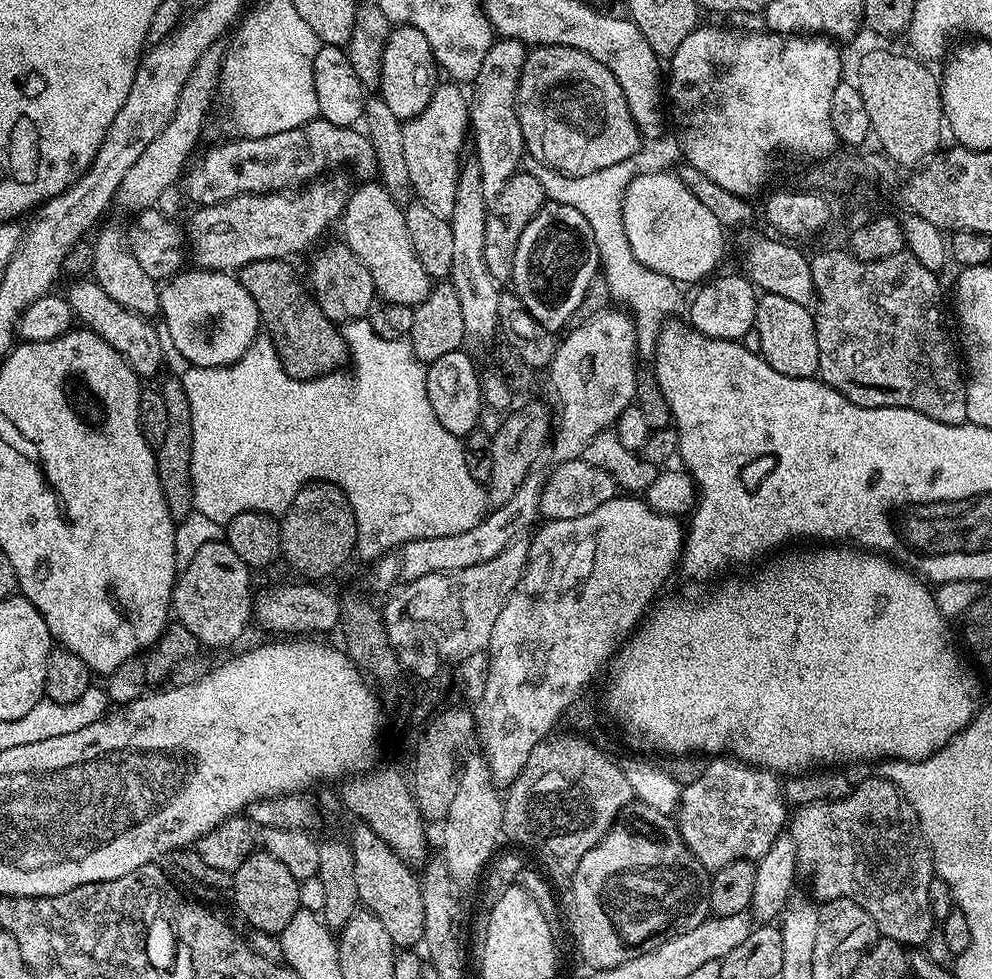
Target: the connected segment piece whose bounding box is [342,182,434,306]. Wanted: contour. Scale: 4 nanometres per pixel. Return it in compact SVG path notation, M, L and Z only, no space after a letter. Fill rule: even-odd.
M364 182L361 188L353 187L348 200L344 204L342 225L344 224L343 243L360 261L366 270L370 270L370 278L376 287L379 299L389 300L395 304L418 305L431 294L434 281L422 270L422 262L418 262L418 254L414 254L414 242L410 242L410 230L406 230L406 218L401 205L396 204L380 182Z

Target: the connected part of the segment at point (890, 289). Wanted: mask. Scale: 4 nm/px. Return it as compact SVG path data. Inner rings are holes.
M832 248L811 257L810 278L814 278L816 291L814 319L819 379L863 408L905 408L943 424L967 421L968 385L962 371L958 340L949 313L948 316L944 313L944 292L940 289L941 277L937 273L926 270L926 266L907 250L881 260L861 262L847 250L839 252Z

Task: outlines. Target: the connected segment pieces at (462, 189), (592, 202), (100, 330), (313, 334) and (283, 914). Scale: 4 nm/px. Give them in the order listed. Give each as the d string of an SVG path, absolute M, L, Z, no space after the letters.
M468 162L461 167L460 176L456 180L456 205L450 217L454 234L454 262L450 283L458 294L458 302L462 305L462 322L466 322L466 330L473 337L497 335L500 328L498 316L498 298L501 285L490 274L486 267L486 218L489 201L482 194L482 178L478 166Z
M631 163L618 166L606 166L606 170L598 170L594 174L566 176L563 172L544 170L539 173L544 187L545 197L553 204L574 206L586 222L590 222L590 230L594 230L594 246L598 246L600 255L600 272L608 281L616 280L648 280L636 292L632 300L630 315L636 324L636 350L641 357L655 357L660 330L664 327L668 316L680 304L681 285L669 276L657 276L654 270L642 266L638 258L634 258L634 250L630 250L630 242L626 238L626 230L622 222L622 202L624 191L636 175Z
M85 278L69 285L66 299L72 307L73 317L79 323L81 320L84 323L81 325L86 326L87 331L110 342L110 346L114 346L114 350L118 350L118 354L126 358L126 362L135 370L137 376L147 378L154 375L164 360L164 348L160 345L160 336L152 325L153 321L114 302L114 298L110 298L110 294L106 294L106 290L102 290L102 286L96 283L95 279Z
M260 259L237 271L236 277L241 286L255 300L258 306L259 316L263 329L272 337L275 342L276 352L279 354L280 364L291 377L299 380L312 380L314 377L324 376L328 372L339 371L349 361L348 344L344 340L343 333L332 320L326 319L318 306L311 291L299 283L300 280L295 270L289 265L289 261Z
M257 850L252 852L246 858L246 862L242 862L242 866L238 866L236 872L231 873L232 886L230 895L236 903L236 908L240 911L240 916L255 931L260 934L279 934L282 930L286 930L290 918L294 918L294 914L301 907L299 900L299 890L301 881L294 878L294 874L290 874L290 870L286 870L286 866L282 866L282 862L278 862L278 858L274 858L269 852Z

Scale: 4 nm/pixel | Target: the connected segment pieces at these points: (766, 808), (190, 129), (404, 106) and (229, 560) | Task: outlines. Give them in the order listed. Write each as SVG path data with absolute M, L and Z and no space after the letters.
M724 754L709 759L704 765L702 776L680 790L680 837L684 839L694 858L698 858L698 862L702 862L702 866L709 870L721 868L735 860L761 860L766 850L770 850L770 846L774 846L774 842L785 831L789 816L789 809L784 802L782 780L777 773L770 772L767 768L757 768L754 764L745 764L742 760L729 758Z
M223 41L212 43L210 48L198 58L194 70L186 80L186 85L182 86L178 106L170 122L166 122L162 134L158 134L158 138L154 138L154 142L150 142L150 146L142 150L138 162L134 162L130 170L126 170L126 178L122 178L116 191L115 203L121 204L129 214L143 212L145 208L157 207L161 203L159 200L163 198L164 191L175 180L177 183L181 179L182 171L191 159L192 150L202 134L214 90L216 88L217 91L222 80L225 47Z
M409 24L393 27L392 33L386 38L386 50L382 54L382 74L378 85L378 95L390 106L391 113L396 114L400 121L413 120L430 102L438 83L438 65L432 56L430 42L426 42L426 34Z
M224 540L206 542L198 554L183 565L172 589L172 612L175 619L205 648L228 648L248 628L254 616L254 591L249 566L230 550Z

